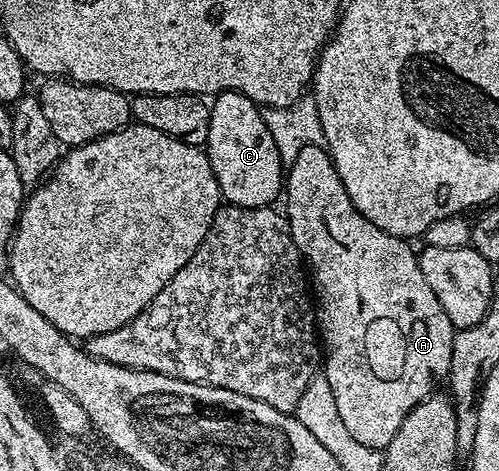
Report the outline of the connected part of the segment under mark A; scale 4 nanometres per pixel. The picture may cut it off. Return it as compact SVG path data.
M308 145L303 147L303 151L299 151L299 155L295 155L283 177L284 201L283 212L288 220L289 233L293 237L295 247L308 264L309 261L313 264L311 285L316 293L315 316L319 326L319 337L323 342L323 375L327 383L331 383L331 395L335 395L335 407L339 411L339 419L343 419L345 433L351 435L355 443L363 443L363 447L368 449L384 450L399 431L406 415L434 392L433 384L436 381L444 382L448 378L455 332L451 319L447 319L447 311L443 311L439 299L435 299L435 291L431 291L427 279L423 279L423 271L417 262L417 253L409 246L412 244L406 238L387 235L387 231L379 231L379 227L375 227L371 219L359 215L359 211L351 203L351 195L347 195L347 187L343 187L343 179L339 179L335 171L335 163L330 159L328 149L321 145Z

